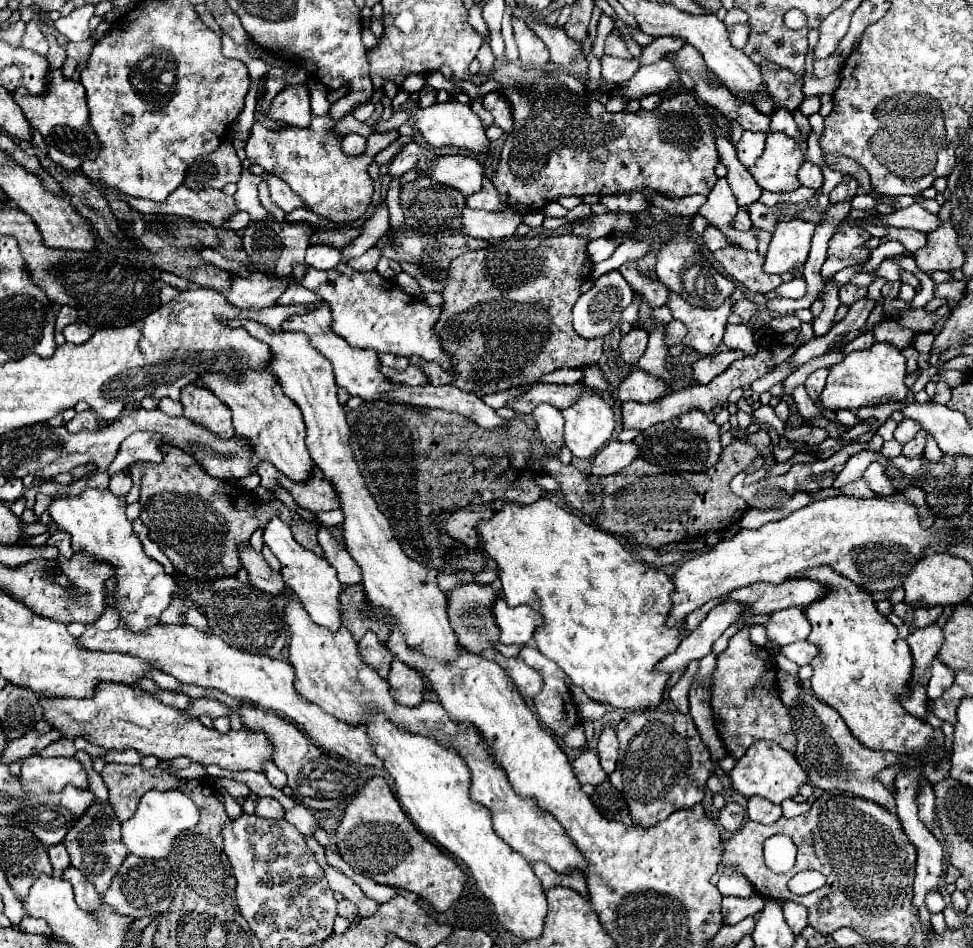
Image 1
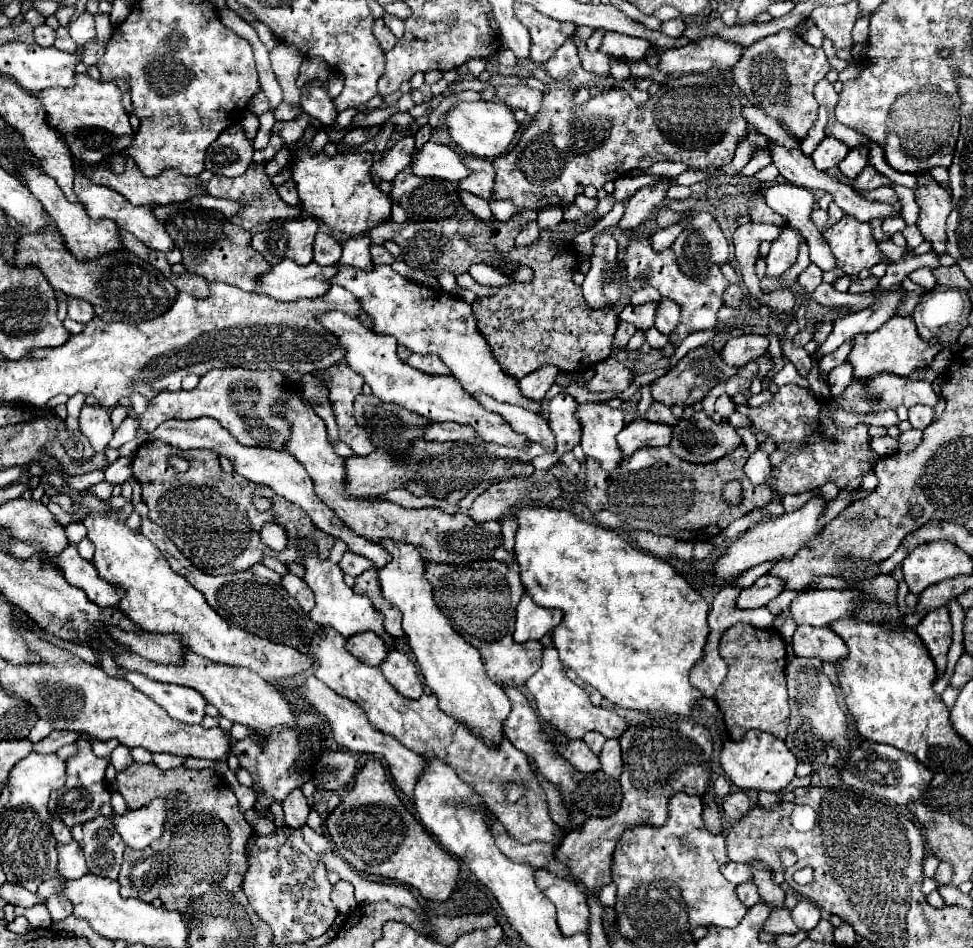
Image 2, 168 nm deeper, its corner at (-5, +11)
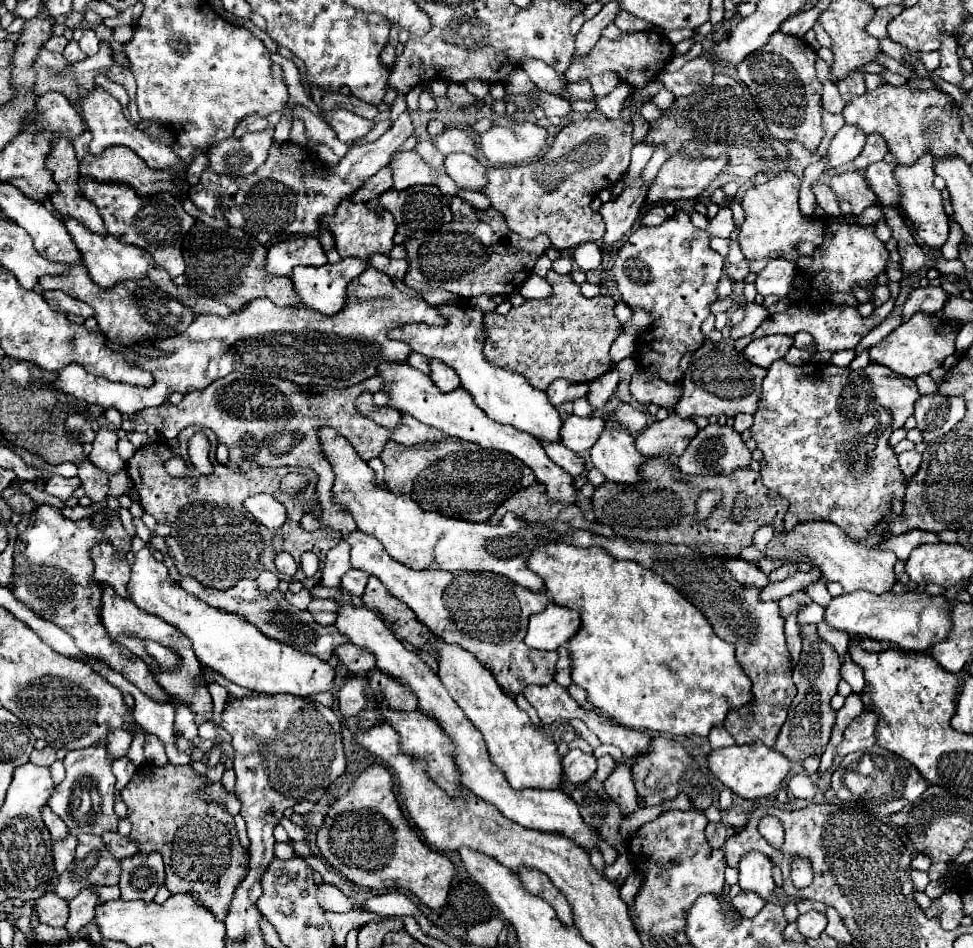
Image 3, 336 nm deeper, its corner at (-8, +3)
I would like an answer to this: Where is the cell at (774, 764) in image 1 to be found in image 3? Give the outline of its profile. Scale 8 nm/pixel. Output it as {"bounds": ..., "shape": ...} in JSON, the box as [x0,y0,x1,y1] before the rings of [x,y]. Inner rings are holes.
{"bounds":[709,741,791,799],"shape":[[[757,741],[751,745],[741,745],[741,747],[731,745],[731,747],[713,751],[709,755],[709,769],[735,795],[743,799],[759,799],[759,797],[769,797],[783,787],[783,781],[791,771],[791,763],[775,749]]]}

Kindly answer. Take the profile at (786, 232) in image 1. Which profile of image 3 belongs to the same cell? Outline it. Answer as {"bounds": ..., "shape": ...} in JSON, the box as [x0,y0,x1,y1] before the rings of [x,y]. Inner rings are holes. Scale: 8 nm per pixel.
{"bounds":[755,257,797,297],"shape":[[[783,257],[773,259],[759,275],[755,281],[757,293],[767,297],[767,295],[779,295],[785,297],[791,291],[791,283],[797,275],[797,267],[793,261],[787,261]]]}

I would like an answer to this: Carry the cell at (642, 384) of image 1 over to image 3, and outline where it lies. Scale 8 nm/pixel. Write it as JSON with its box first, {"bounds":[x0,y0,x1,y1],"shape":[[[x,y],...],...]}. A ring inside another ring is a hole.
{"bounds":[673,343,765,419],"shape":[[[703,343],[689,361],[689,369],[683,377],[683,393],[673,409],[683,419],[693,415],[735,417],[739,413],[755,413],[763,377],[765,369],[751,365],[743,353],[735,351],[729,343]]]}

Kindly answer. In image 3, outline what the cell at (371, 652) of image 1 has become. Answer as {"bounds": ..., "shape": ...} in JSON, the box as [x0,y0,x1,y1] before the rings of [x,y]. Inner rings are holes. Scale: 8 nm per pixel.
{"bounds":[335,643,375,673],"shape":[[[345,643],[341,645],[335,655],[343,661],[343,665],[351,671],[351,673],[369,673],[371,669],[375,669],[375,655],[369,653],[367,649],[361,649],[353,643]]]}

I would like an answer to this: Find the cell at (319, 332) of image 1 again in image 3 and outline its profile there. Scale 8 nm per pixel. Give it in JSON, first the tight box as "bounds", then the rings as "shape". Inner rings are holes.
{"bounds":[377,359,575,503],"shape":[[[383,359],[377,365],[377,375],[383,379],[383,393],[389,395],[389,403],[387,403],[389,407],[397,409],[399,413],[407,413],[407,415],[415,417],[421,423],[437,427],[439,431],[445,433],[445,437],[457,437],[463,441],[477,443],[483,449],[497,449],[497,451],[511,453],[513,457],[521,459],[535,473],[539,483],[545,483],[551,499],[563,501],[563,503],[575,501],[573,477],[569,473],[565,473],[559,465],[555,465],[543,453],[543,449],[539,447],[539,441],[529,433],[523,433],[511,425],[501,425],[501,423],[493,421],[491,417],[487,417],[487,413],[483,413],[479,407],[475,407],[475,403],[471,401],[471,395],[465,389],[459,387],[451,393],[443,393],[433,385],[433,381],[425,373],[409,367],[403,361],[389,363]]]}

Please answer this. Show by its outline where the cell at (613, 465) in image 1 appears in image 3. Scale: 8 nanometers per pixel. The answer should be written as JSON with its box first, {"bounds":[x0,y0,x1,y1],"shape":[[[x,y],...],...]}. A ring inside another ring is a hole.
{"bounds":[635,413,697,459],"shape":[[[669,413],[667,419],[655,421],[647,429],[643,429],[635,437],[635,447],[645,455],[663,455],[669,453],[673,459],[677,459],[687,443],[695,437],[697,425],[691,419],[681,419],[677,413]]]}

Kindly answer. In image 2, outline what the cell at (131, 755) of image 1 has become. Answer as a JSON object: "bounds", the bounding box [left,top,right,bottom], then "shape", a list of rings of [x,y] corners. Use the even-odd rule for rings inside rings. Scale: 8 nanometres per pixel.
{"bounds":[110,745,132,771],"shape":[[[118,745],[112,755],[110,755],[110,763],[114,765],[116,771],[124,771],[130,763],[132,763],[132,755],[130,755],[130,749],[124,747],[124,745]]]}

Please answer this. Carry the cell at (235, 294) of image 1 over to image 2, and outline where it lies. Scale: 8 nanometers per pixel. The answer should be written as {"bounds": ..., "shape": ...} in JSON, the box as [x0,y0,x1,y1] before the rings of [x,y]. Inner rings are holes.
{"bounds":[256,259,338,301],"shape":[[[284,259],[272,267],[270,273],[258,279],[256,293],[266,293],[278,301],[298,301],[322,297],[330,289],[330,279],[338,273],[336,265],[298,265]]]}

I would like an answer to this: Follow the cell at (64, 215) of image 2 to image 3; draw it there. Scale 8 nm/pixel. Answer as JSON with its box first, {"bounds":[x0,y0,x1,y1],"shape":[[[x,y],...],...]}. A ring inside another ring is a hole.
{"bounds":[61,219,155,289],"shape":[[[61,219],[61,221],[65,225],[65,229],[69,231],[69,235],[73,237],[73,243],[75,243],[75,247],[81,253],[81,261],[83,261],[83,265],[89,271],[89,277],[99,287],[105,287],[107,289],[107,287],[113,287],[119,281],[125,281],[125,279],[145,277],[147,275],[147,269],[155,265],[153,257],[145,249],[141,249],[141,247],[121,243],[117,237],[111,237],[109,233],[107,235],[99,235],[99,233],[87,231],[87,227],[81,225],[77,219]]]}

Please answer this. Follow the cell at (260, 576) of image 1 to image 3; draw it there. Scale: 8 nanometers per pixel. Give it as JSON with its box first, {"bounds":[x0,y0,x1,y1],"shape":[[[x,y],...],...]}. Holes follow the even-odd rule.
{"bounds":[307,599,337,625],"shape":[[[311,599],[307,611],[313,615],[313,619],[321,625],[333,625],[337,615],[337,601],[331,599]]]}

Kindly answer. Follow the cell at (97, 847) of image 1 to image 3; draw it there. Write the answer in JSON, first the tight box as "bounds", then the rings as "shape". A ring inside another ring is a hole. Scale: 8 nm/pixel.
{"bounds":[55,833,121,897],"shape":[[[81,833],[77,837],[77,853],[73,863],[69,865],[69,871],[63,873],[59,877],[59,885],[55,889],[55,893],[59,897],[75,897],[81,889],[89,887],[89,885],[117,885],[119,883],[119,875],[121,875],[121,859],[117,859],[107,845],[103,845],[101,835],[93,835],[93,833]]]}

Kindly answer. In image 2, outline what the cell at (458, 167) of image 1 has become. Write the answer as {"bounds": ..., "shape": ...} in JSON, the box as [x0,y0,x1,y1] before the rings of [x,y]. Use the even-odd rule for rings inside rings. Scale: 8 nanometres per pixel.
{"bounds":[408,141,468,181],"shape":[[[428,141],[418,151],[416,161],[410,163],[408,171],[418,177],[436,177],[446,181],[460,181],[468,175],[468,169],[462,157],[454,149],[432,141]]]}

